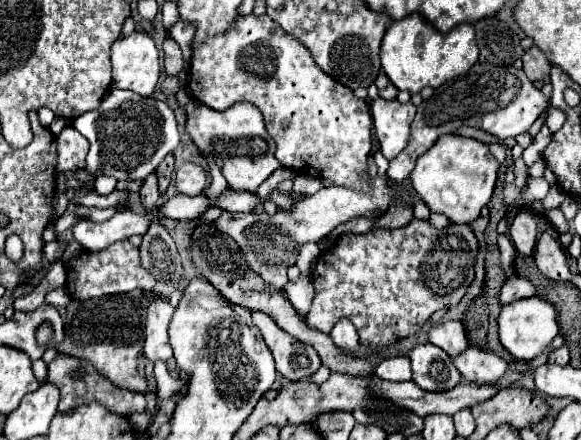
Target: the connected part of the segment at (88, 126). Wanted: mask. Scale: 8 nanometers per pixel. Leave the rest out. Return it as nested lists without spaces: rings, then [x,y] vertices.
[[[111,88],[109,94],[101,100],[97,110],[85,112],[73,120],[73,126],[89,140],[91,148],[87,154],[85,172],[89,180],[83,182],[79,178],[69,180],[71,188],[79,188],[81,192],[91,192],[97,174],[113,176],[117,180],[145,180],[149,174],[157,170],[161,160],[171,154],[179,146],[179,132],[173,110],[155,98],[143,98],[129,90]]]

